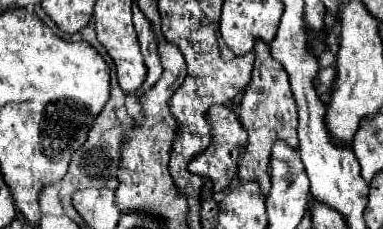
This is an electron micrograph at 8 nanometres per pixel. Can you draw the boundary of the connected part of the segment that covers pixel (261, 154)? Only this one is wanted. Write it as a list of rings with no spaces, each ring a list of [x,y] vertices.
[[[258,40],[254,44],[254,54],[256,54],[256,62],[254,62],[254,70],[252,70],[252,80],[244,90],[242,104],[240,104],[240,116],[238,116],[240,124],[248,132],[248,144],[238,162],[238,176],[244,182],[250,182],[250,180],[258,182],[262,192],[268,194],[270,176],[266,174],[266,162],[270,160],[272,144],[278,138],[282,138],[284,142],[290,142],[290,146],[298,148],[298,136],[296,136],[298,118],[296,118],[294,96],[290,94],[286,70],[282,70],[280,62],[274,62],[274,58],[270,54],[270,46],[266,42]]]

